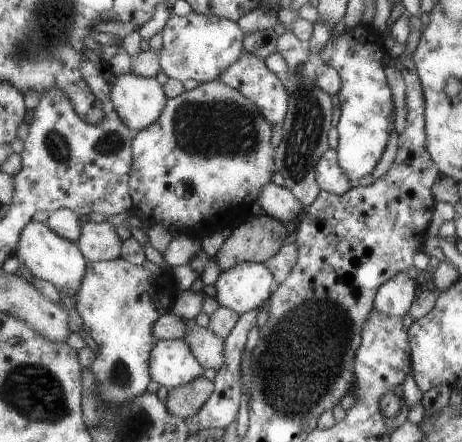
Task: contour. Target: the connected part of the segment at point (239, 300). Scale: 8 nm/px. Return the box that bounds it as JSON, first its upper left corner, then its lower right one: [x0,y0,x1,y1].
[214,262,276,315]

